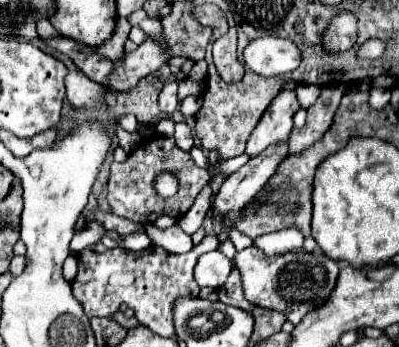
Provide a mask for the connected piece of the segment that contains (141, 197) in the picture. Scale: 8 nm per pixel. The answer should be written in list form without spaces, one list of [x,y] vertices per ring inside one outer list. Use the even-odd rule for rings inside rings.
[[[157,136],[157,138],[141,142],[141,146],[137,150],[133,150],[123,164],[119,164],[119,162],[111,164],[108,189],[110,197],[107,197],[107,200],[113,214],[123,216],[127,220],[133,220],[137,224],[139,222],[155,222],[159,216],[171,216],[171,218],[179,220],[193,206],[195,196],[201,192],[201,188],[207,184],[209,178],[211,178],[209,172],[205,168],[199,168],[187,152],[179,150],[179,146],[175,146],[173,138]],[[159,172],[171,172],[177,176],[179,190],[175,196],[161,198],[157,194],[153,180]]]

